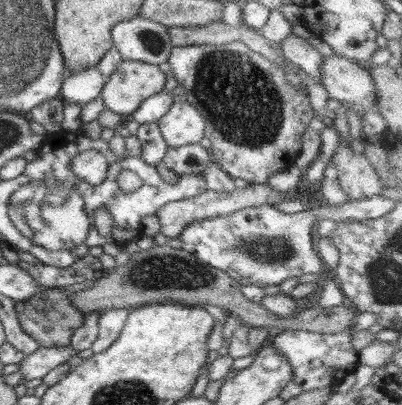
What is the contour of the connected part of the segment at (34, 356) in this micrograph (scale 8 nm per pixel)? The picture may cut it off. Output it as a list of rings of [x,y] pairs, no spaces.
[[[70,346],[63,348],[40,347],[19,363],[19,373],[23,375],[25,381],[43,379],[49,371],[67,363],[74,356],[78,356],[78,353],[75,353],[75,349]]]

